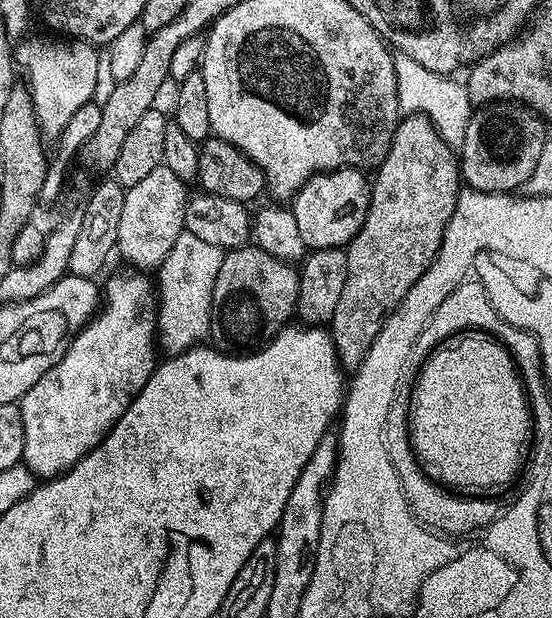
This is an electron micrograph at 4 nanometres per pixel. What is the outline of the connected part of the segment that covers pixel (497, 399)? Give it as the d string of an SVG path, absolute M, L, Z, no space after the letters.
M461 333L445 339L426 356L428 371L415 372L408 402L408 436L425 476L464 497L496 493L517 478L533 438L530 402L512 354L484 333Z

